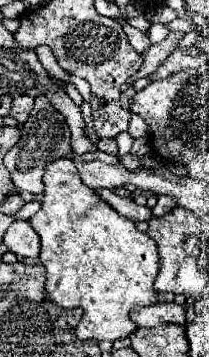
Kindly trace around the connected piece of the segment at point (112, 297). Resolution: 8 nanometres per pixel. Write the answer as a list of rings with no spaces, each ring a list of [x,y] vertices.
[[[61,157],[57,161],[51,161],[45,167],[43,185],[45,185],[43,205],[29,219],[29,223],[41,237],[39,259],[47,269],[47,293],[51,301],[55,301],[65,309],[73,309],[73,307],[83,309],[81,323],[75,331],[75,335],[81,341],[89,341],[89,339],[117,341],[129,337],[137,329],[137,325],[129,319],[131,309],[157,303],[157,291],[153,289],[153,281],[159,271],[157,243],[147,233],[141,233],[131,219],[119,215],[93,189],[89,189],[81,181],[73,159]]]

